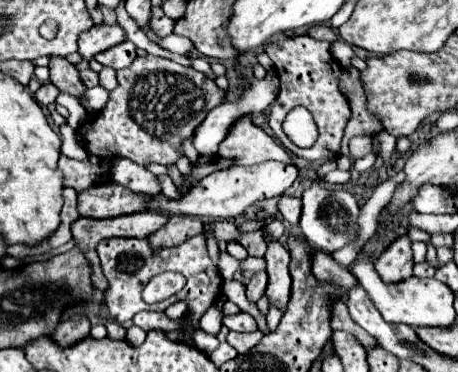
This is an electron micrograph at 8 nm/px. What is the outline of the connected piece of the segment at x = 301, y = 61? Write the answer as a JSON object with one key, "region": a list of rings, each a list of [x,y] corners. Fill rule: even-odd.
{"region":[[[295,35],[295,37],[285,37],[285,39],[269,43],[265,47],[265,53],[271,57],[275,71],[279,75],[279,95],[269,113],[269,125],[273,133],[277,135],[277,139],[297,157],[309,159],[309,161],[337,159],[341,155],[341,137],[343,137],[345,125],[351,119],[351,107],[349,107],[349,99],[345,97],[345,93],[341,93],[339,89],[341,65],[331,57],[329,43],[317,41],[309,35]],[[297,105],[303,105],[305,109],[309,109],[319,127],[319,139],[307,149],[297,147],[283,133],[283,121],[287,113]]]}

